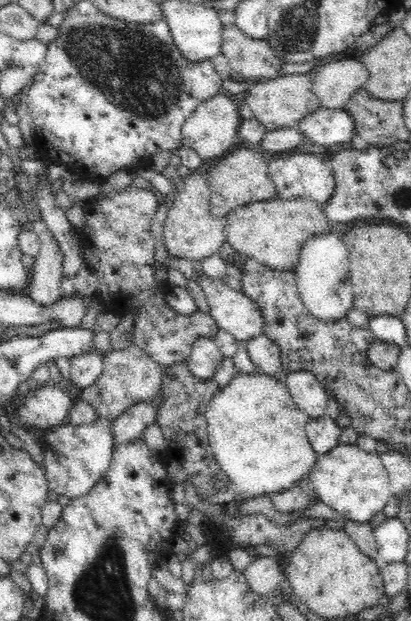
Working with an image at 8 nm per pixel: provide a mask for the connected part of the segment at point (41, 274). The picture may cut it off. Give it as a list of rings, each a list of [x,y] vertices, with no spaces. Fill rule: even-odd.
[[[35,220],[31,228],[38,235],[40,246],[29,270],[30,284],[25,294],[38,305],[50,307],[62,298],[63,254],[53,232],[50,232],[44,221]]]

